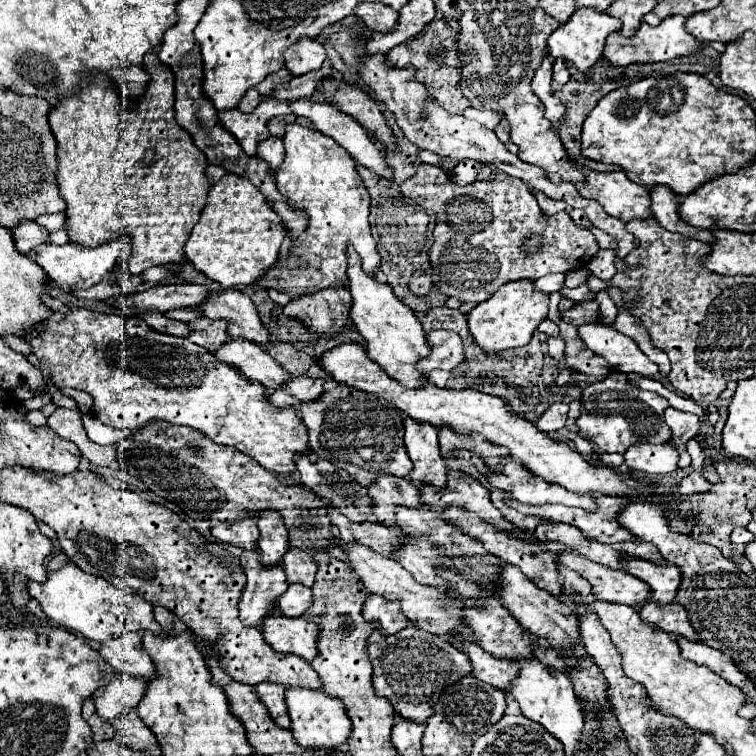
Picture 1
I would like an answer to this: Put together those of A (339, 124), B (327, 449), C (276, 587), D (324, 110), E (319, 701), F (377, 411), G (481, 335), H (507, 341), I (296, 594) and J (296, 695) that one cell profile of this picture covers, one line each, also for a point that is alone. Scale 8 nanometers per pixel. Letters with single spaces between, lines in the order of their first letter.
A D
B F
C
E J
G H
I

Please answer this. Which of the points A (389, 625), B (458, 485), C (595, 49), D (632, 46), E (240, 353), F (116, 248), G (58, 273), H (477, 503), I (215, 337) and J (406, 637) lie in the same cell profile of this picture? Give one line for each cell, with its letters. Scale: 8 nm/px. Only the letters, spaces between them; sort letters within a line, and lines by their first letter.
A
B H
C
D
E
F G
I
J

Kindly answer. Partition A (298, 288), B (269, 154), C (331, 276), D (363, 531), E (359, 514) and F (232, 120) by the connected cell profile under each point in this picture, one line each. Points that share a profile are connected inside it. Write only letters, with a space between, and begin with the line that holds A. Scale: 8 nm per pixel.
A C
B
D
E
F

